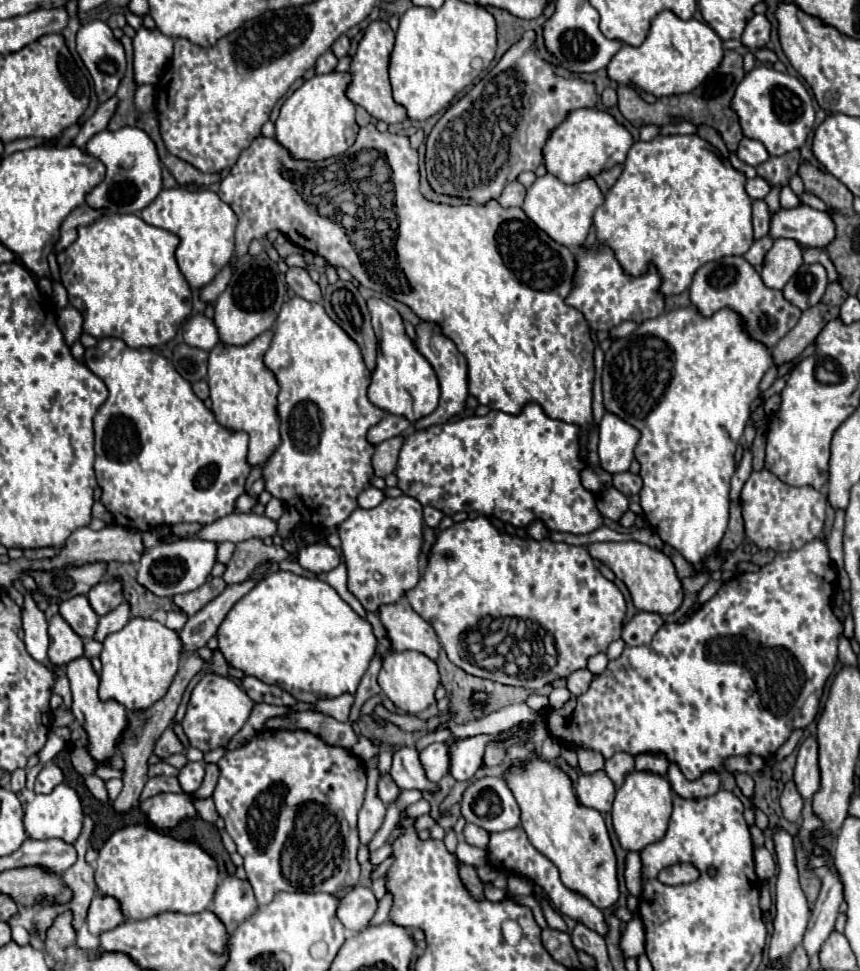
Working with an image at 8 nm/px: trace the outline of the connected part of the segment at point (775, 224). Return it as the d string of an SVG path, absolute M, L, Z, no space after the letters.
M808 205L782 209L772 213L768 237L790 237L808 247L826 247L836 235L834 221L826 211L816 211Z

